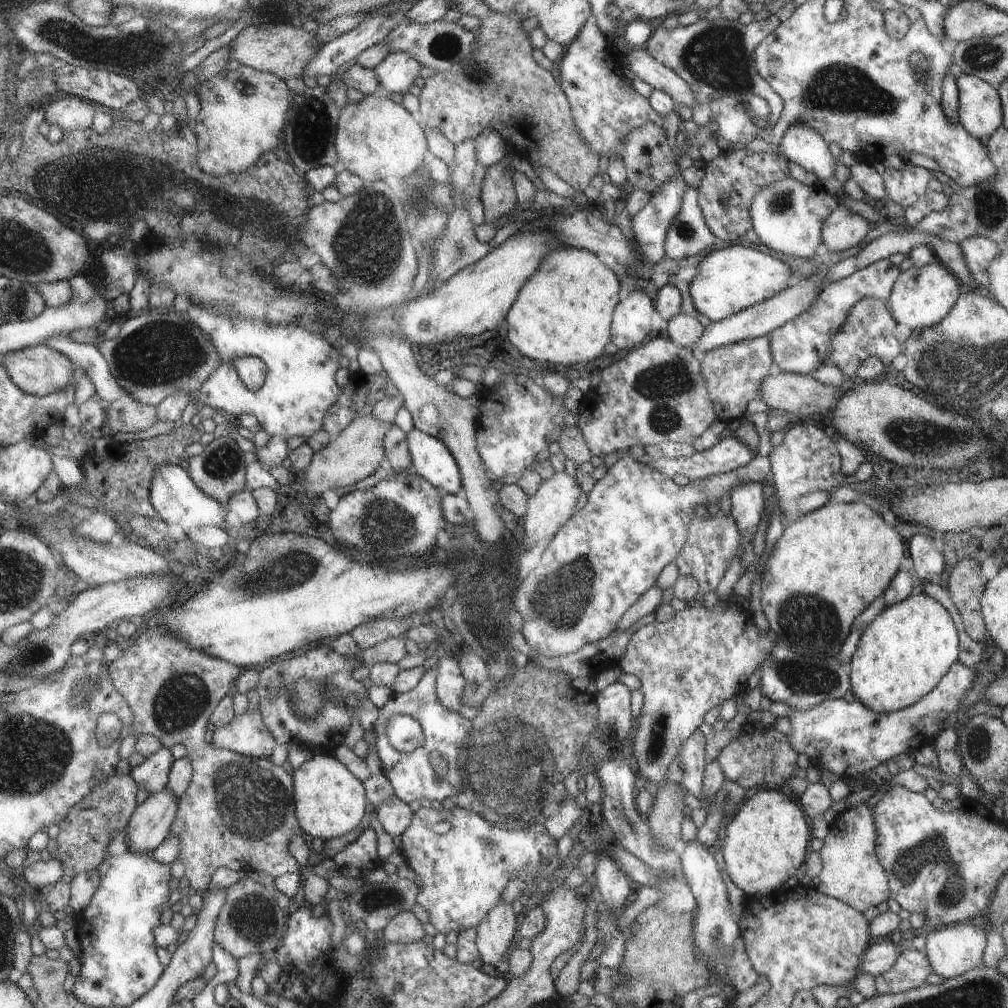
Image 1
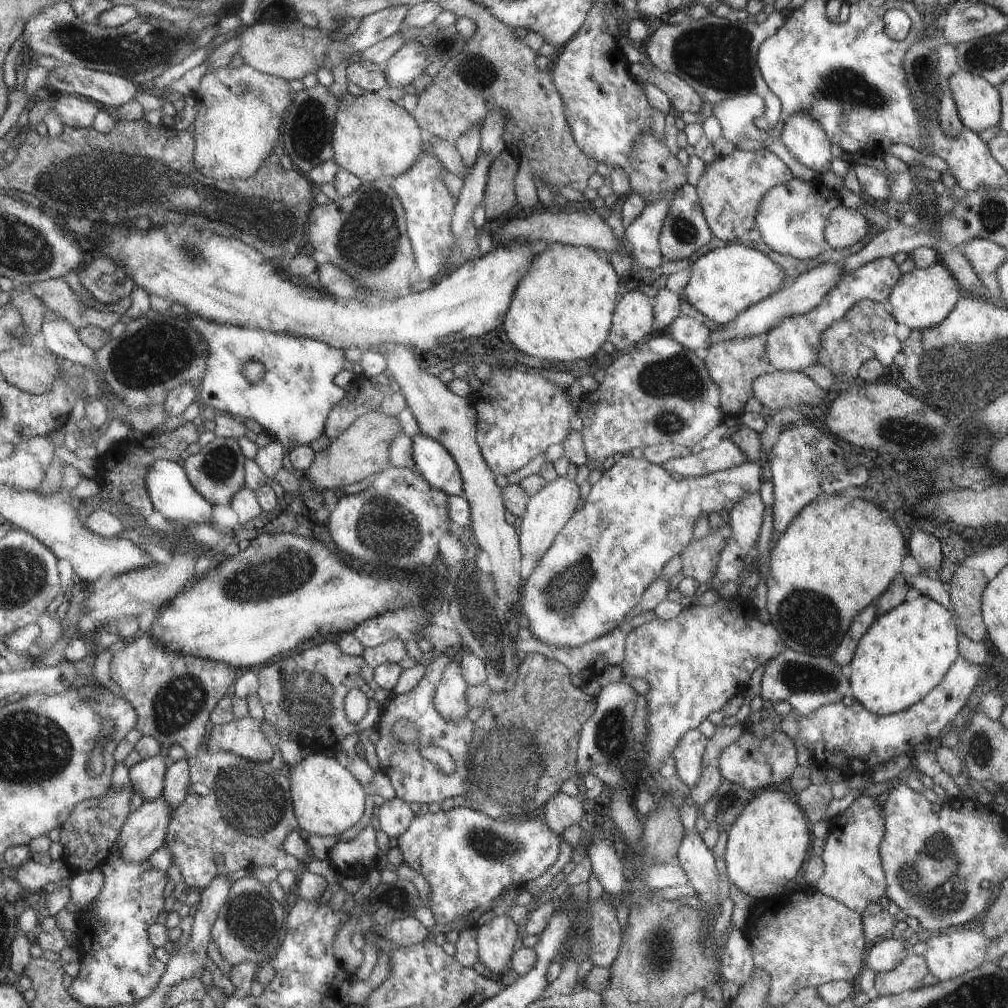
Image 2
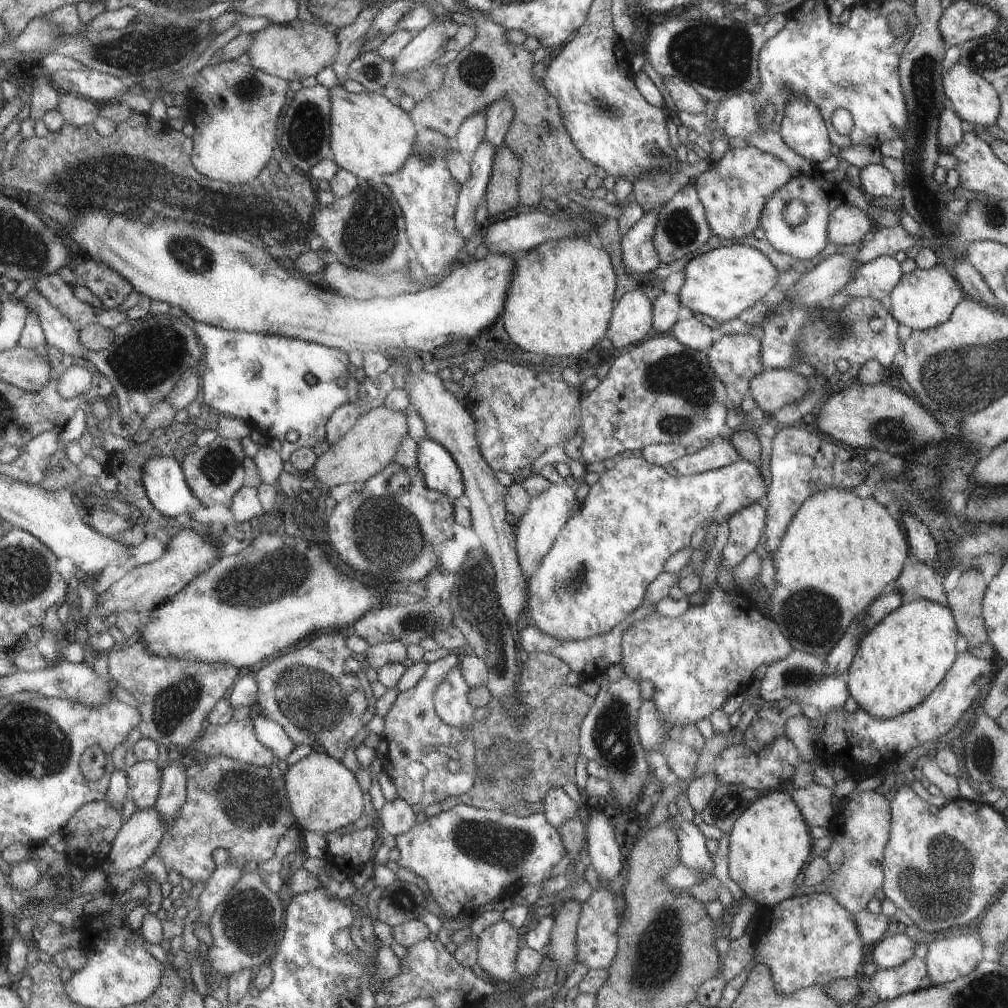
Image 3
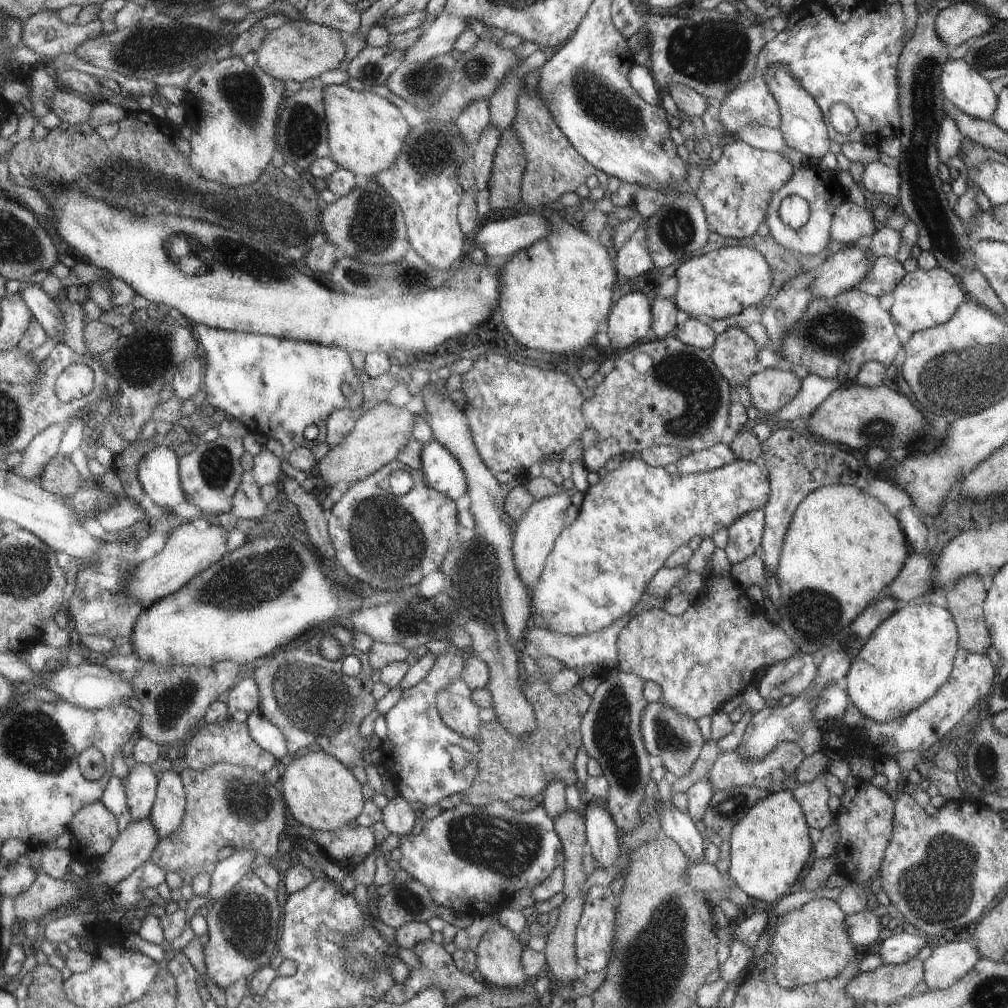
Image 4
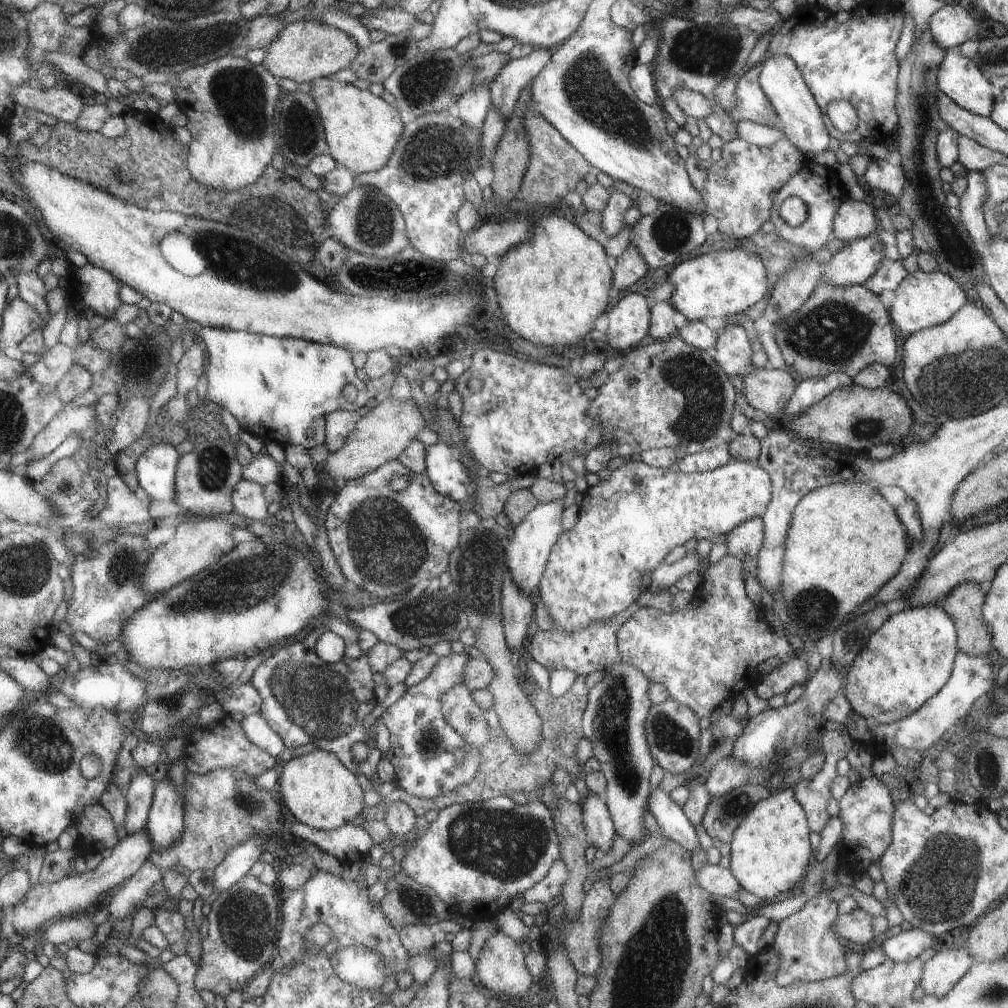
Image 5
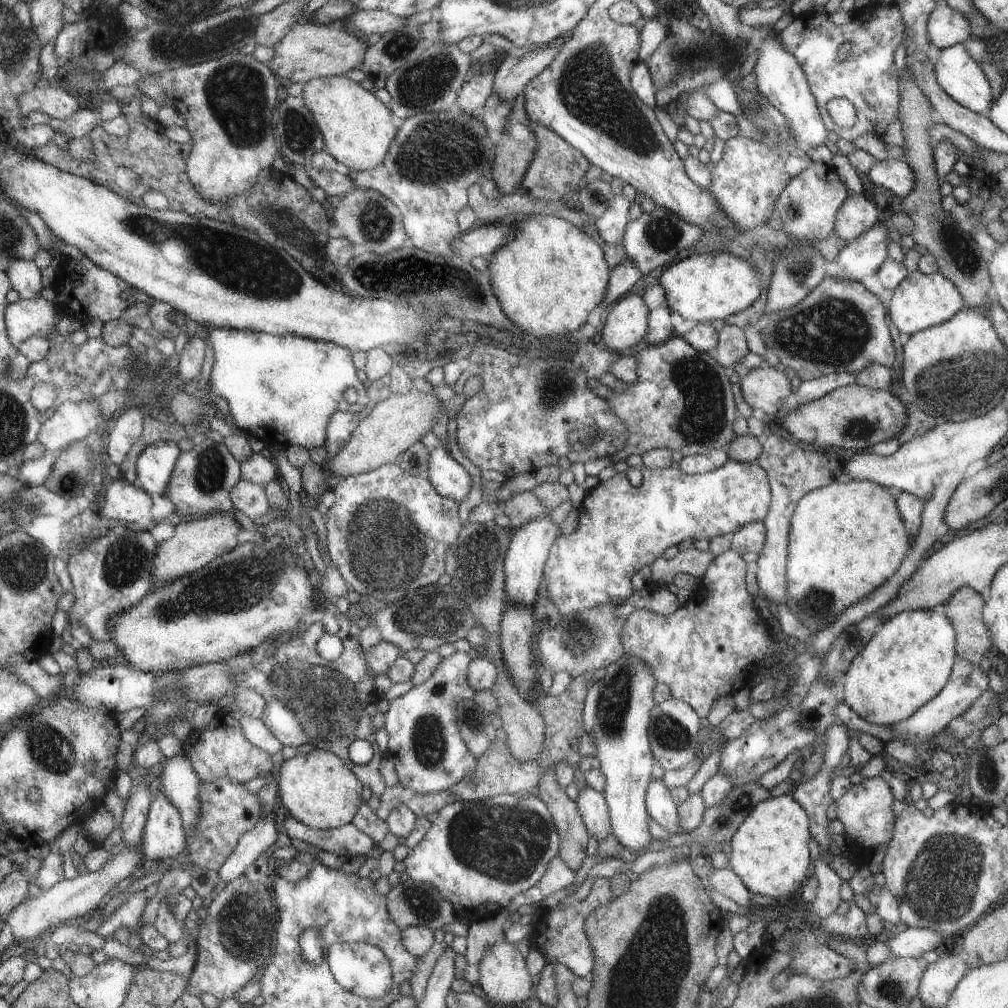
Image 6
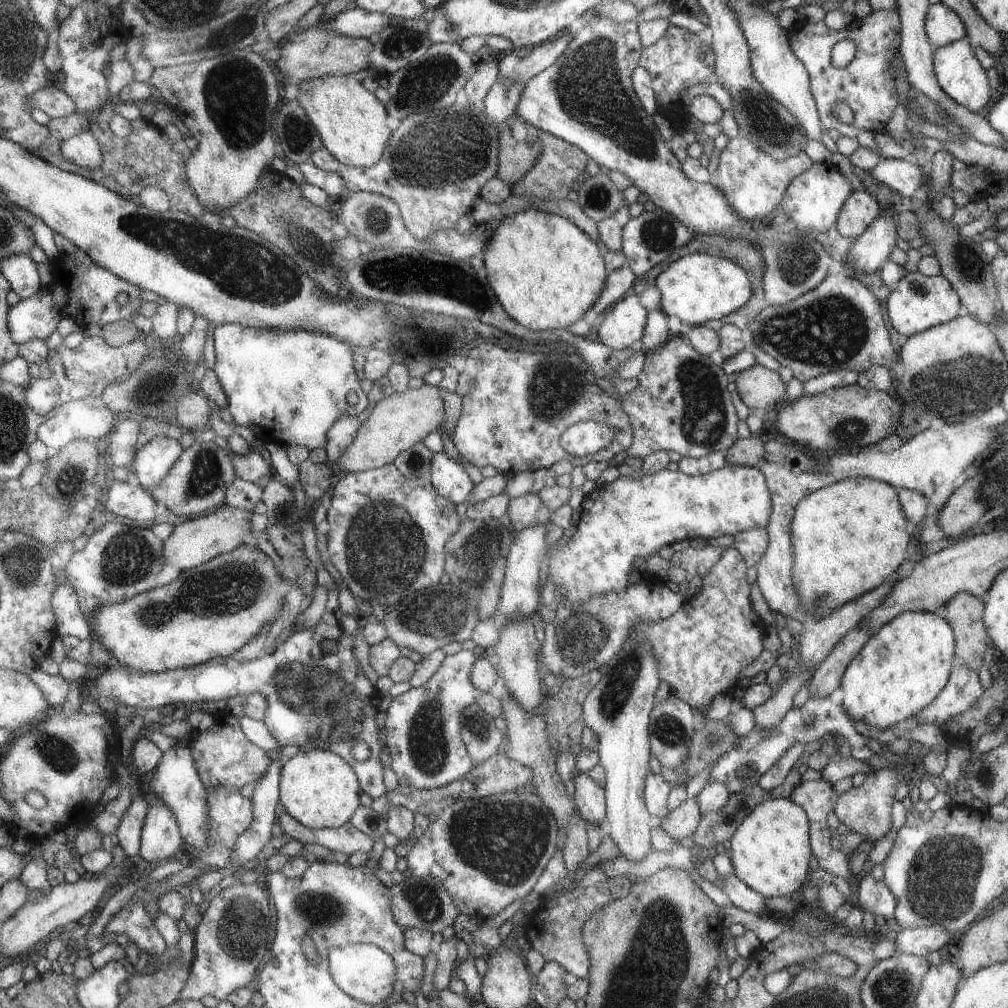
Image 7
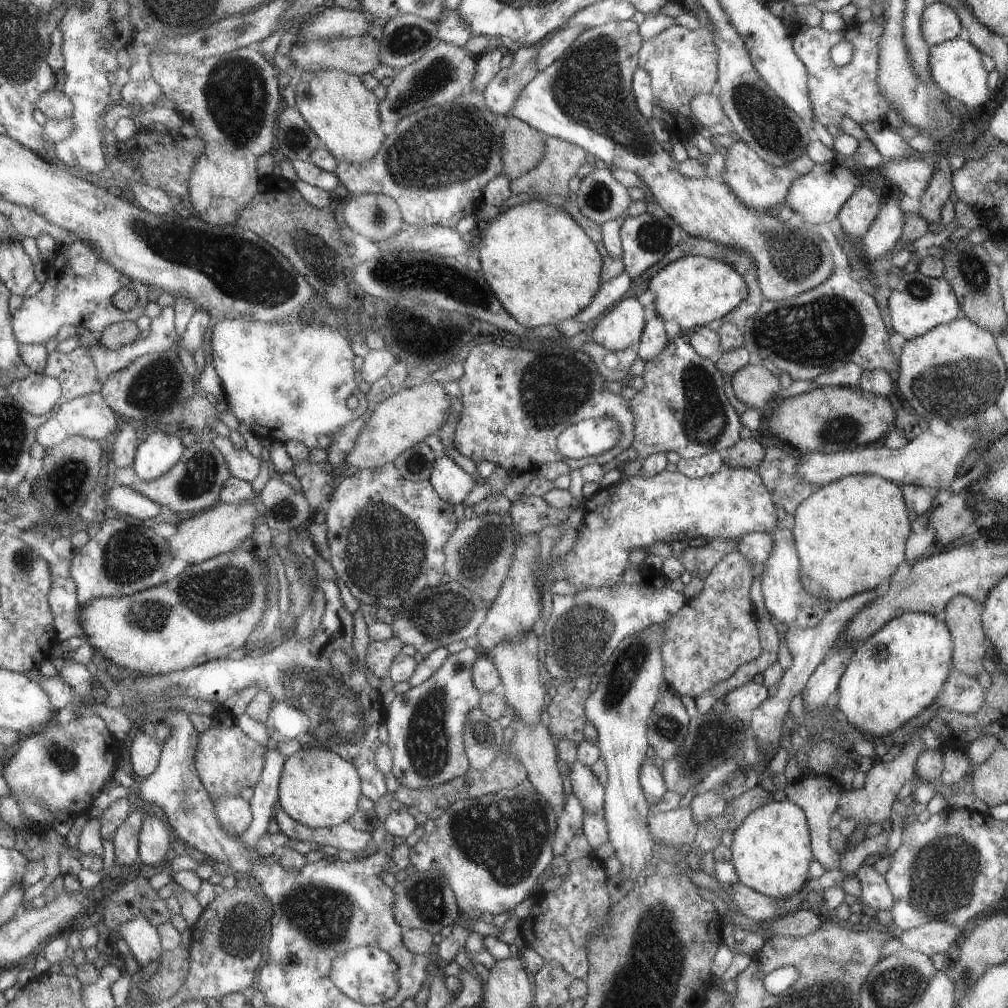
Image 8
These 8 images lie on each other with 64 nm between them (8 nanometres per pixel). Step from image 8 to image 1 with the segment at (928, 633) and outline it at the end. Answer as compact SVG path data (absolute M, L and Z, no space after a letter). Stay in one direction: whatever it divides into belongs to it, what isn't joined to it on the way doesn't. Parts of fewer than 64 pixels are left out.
M920 593L883 608L868 624L850 661L854 697L870 710L888 714L926 696L959 660L960 636L950 613Z

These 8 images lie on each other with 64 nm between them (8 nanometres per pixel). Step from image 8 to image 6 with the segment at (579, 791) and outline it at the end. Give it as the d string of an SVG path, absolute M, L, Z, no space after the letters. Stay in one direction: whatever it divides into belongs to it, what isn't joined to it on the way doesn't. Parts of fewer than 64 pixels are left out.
M579 783L579 795L575 801L580 812L584 827L591 838L604 841L611 833L609 811L603 792Z

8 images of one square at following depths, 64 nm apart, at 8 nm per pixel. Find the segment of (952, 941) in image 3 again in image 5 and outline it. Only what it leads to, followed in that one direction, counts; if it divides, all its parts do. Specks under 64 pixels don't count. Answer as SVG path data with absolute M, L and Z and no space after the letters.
M945 946L924 963L920 986L928 995L945 996L975 965L967 946Z

